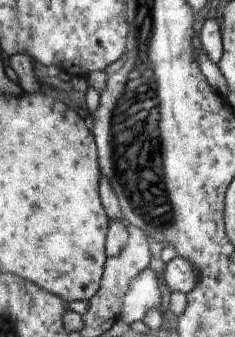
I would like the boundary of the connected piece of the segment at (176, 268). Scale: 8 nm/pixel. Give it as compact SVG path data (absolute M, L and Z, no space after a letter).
M176 256L166 263L163 279L166 281L163 283L166 283L171 293L183 293L185 295L197 285L199 273L195 271L191 261Z

